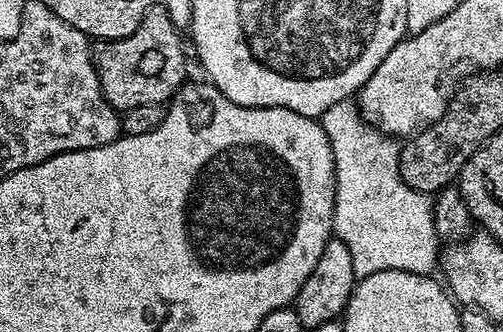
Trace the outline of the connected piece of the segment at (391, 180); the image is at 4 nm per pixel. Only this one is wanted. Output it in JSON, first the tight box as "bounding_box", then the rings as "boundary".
{"bounding_box":[319,100,439,279],"boundary":[[[353,100],[331,104],[319,121],[333,149],[333,234],[347,244],[358,279],[385,269],[428,275],[439,262],[437,225],[433,223],[434,199],[412,190],[401,179],[397,167],[398,143],[366,122]]]}

